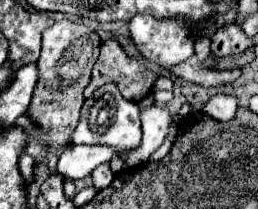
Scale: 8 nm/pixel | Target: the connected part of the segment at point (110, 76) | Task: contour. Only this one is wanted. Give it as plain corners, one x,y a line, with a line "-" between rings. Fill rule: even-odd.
105,40
101,44
101,54
95,62
91,82
85,88
85,96
89,96
95,88
107,82
113,82
127,100
135,102
139,100
139,96
151,92
155,80
157,72
145,68
141,62
127,56
117,40

